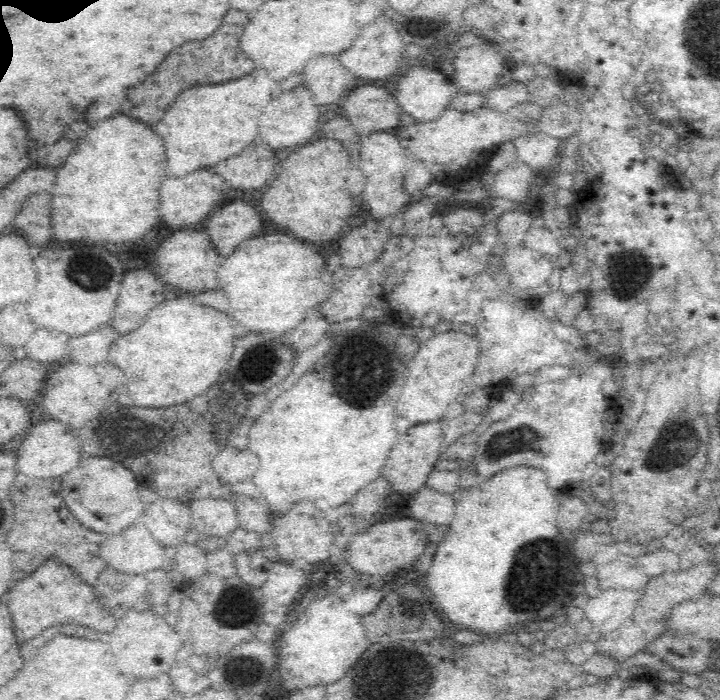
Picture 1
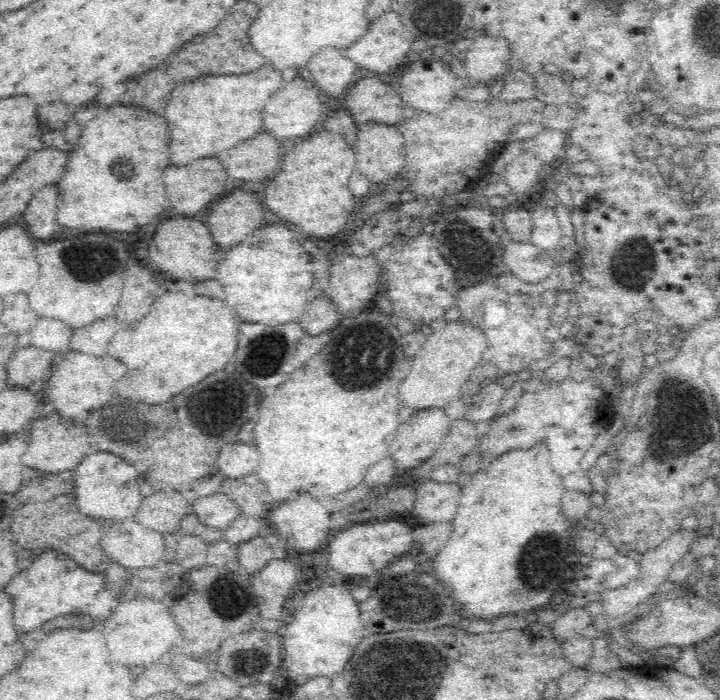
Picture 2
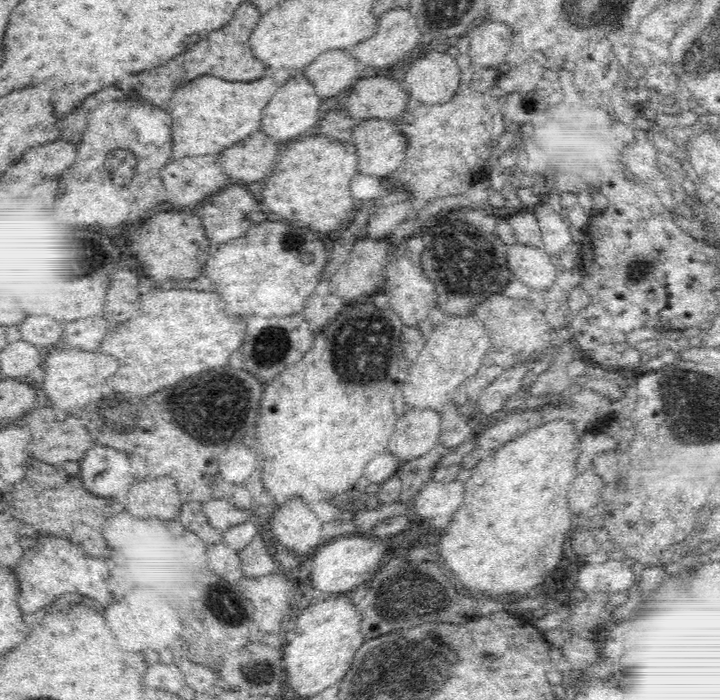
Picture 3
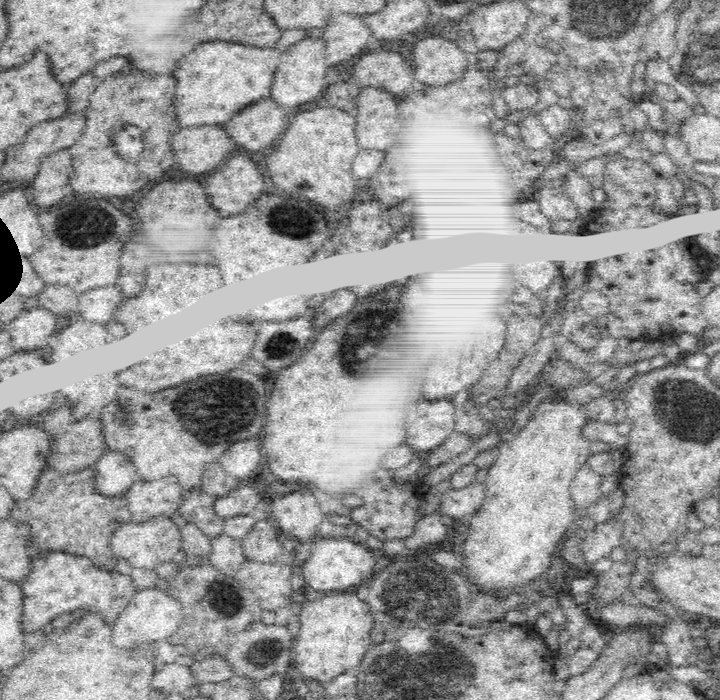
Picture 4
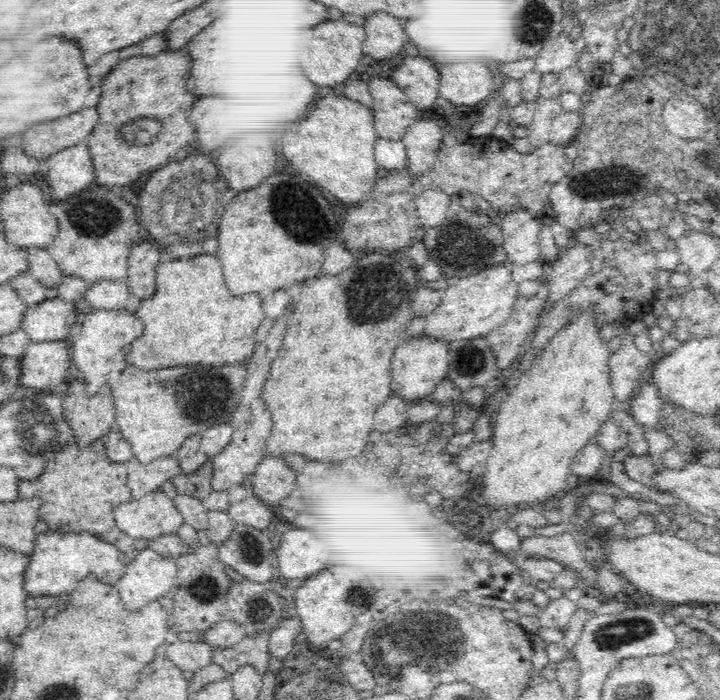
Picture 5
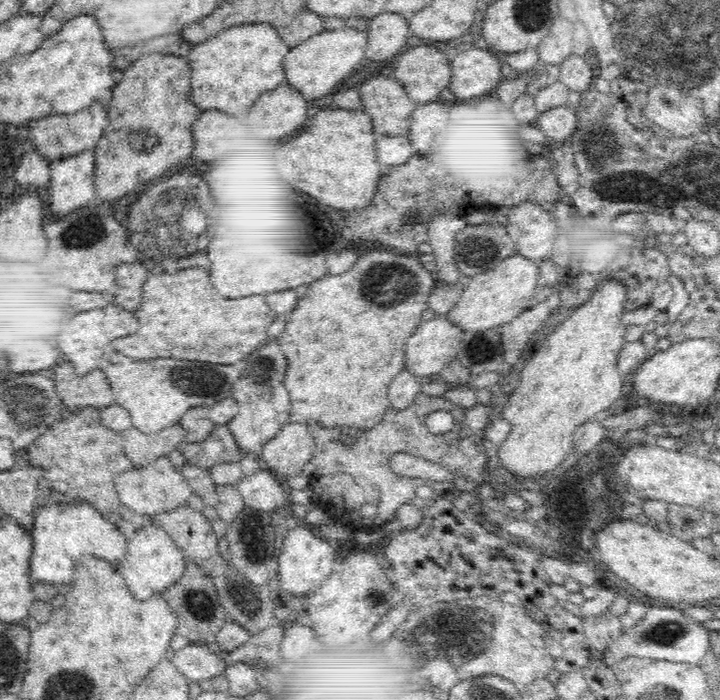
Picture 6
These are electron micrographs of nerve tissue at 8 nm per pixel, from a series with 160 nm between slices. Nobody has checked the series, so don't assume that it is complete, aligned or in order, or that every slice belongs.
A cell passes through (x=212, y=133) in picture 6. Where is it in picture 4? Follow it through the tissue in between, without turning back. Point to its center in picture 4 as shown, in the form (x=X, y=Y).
(x=199, y=151)

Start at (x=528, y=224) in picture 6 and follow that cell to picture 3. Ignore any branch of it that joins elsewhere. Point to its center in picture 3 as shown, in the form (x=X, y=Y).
(x=536, y=267)

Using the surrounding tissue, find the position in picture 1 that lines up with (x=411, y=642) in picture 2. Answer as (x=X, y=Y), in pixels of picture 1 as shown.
(x=411, y=642)

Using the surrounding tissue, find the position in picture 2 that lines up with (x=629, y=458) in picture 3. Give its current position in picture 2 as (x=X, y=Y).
(x=618, y=458)

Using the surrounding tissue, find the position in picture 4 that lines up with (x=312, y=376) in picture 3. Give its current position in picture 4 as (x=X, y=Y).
(x=317, y=385)

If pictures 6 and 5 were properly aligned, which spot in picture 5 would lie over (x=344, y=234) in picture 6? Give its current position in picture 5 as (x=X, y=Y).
(x=346, y=220)

